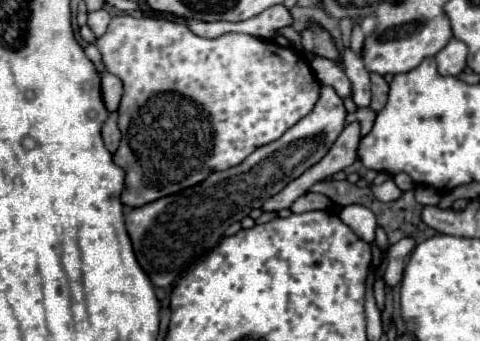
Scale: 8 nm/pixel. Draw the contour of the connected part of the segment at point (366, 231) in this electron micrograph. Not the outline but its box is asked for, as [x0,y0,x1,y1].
[339,205,375,243]

